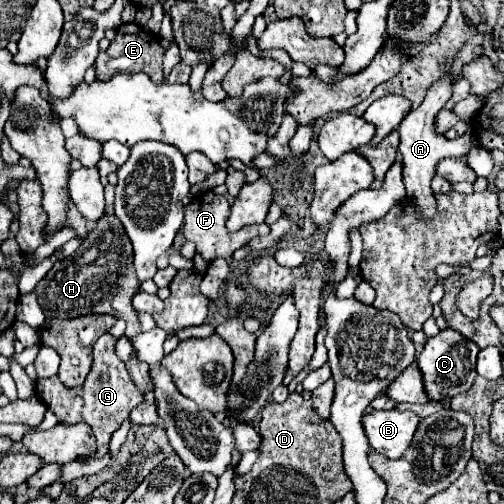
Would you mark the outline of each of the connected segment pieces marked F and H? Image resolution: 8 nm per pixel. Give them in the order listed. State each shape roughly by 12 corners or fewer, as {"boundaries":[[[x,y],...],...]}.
{"boundaries":[[[204,192],[184,208],[184,238],[212,262],[230,260],[268,224],[228,232],[226,196]],[[116,214],[34,292],[46,318],[106,312],[140,322],[132,244]]]}

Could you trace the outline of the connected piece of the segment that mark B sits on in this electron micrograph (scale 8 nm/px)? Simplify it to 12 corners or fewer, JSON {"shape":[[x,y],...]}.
{"shape":[[400,410],[364,414],[372,450],[400,458],[418,416]]}

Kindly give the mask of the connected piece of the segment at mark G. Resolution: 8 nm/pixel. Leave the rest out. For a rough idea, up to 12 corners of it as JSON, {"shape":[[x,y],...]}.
{"shape":[[112,334],[96,340],[78,388],[56,376],[36,396],[64,424],[86,422],[108,452],[110,436],[144,400],[116,356]]}

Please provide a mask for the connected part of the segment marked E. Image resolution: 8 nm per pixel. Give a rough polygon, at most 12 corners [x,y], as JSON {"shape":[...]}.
{"shape":[[122,24],[94,64],[96,78],[144,72],[162,80],[164,50],[138,24]]}

